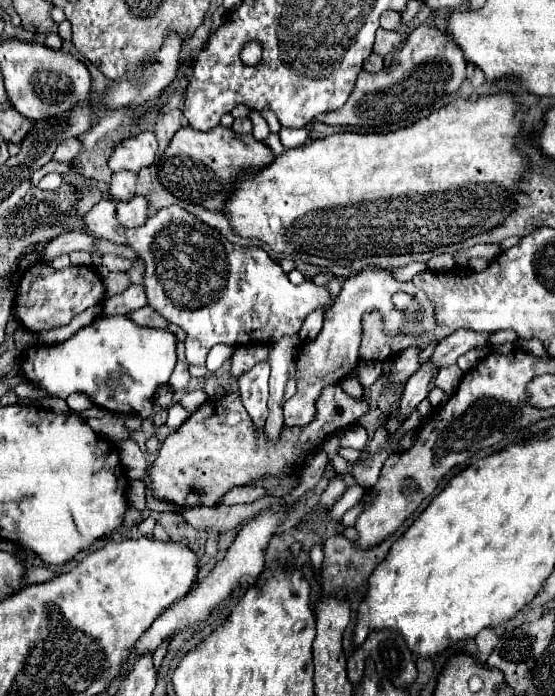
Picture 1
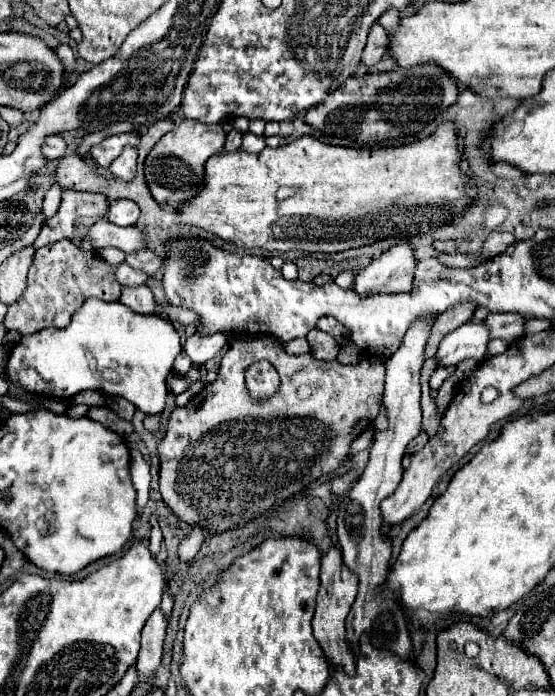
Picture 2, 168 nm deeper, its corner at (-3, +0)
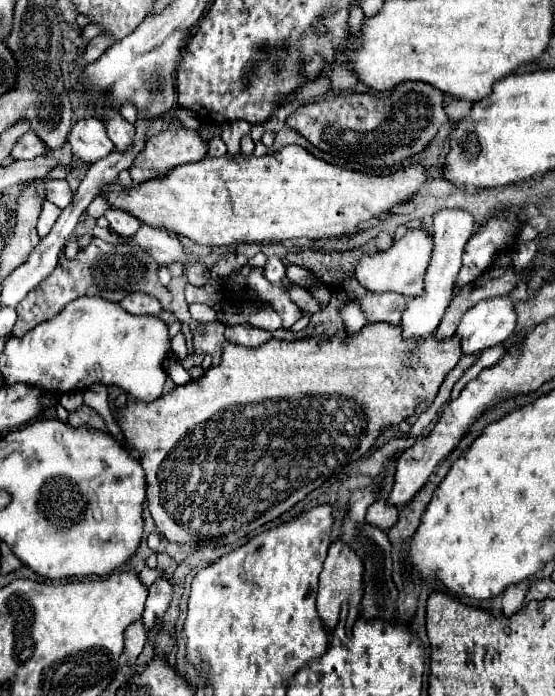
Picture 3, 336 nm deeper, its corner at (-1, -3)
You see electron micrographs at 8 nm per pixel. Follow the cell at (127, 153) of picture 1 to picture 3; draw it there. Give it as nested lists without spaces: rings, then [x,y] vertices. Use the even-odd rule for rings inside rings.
[[[96,117],[78,119],[68,135],[68,143],[72,153],[86,163],[94,163],[114,149],[114,143],[106,135],[104,123]]]

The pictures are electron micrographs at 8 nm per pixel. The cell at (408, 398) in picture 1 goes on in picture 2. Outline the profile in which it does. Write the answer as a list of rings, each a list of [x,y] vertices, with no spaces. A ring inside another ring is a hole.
[[[462,324],[454,332],[450,332],[438,346],[434,354],[436,366],[458,366],[462,360],[474,358],[484,360],[488,346],[488,328],[480,324]]]

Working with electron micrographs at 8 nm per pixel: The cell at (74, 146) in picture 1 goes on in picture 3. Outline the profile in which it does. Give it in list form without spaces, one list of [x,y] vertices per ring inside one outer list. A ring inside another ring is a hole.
[[[30,131],[22,137],[18,137],[18,143],[14,143],[14,147],[12,147],[14,159],[34,159],[34,157],[44,155],[44,153],[46,153],[44,143],[36,135],[32,135]]]

